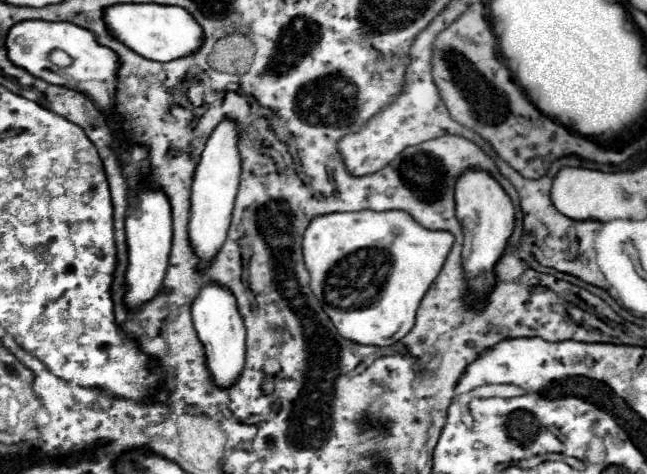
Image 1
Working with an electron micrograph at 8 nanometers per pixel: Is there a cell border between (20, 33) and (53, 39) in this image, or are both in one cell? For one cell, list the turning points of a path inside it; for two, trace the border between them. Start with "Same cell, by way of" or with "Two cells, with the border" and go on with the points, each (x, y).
Same cell, by way of (36, 34)

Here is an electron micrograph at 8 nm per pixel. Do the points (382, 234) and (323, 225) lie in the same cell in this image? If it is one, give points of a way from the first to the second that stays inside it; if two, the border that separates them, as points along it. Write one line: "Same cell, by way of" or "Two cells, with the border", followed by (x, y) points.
Same cell, by way of (353, 235)

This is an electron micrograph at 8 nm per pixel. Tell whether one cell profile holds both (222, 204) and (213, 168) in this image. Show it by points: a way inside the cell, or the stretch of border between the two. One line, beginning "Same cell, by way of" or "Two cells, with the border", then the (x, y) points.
Same cell, by way of (216, 186)

